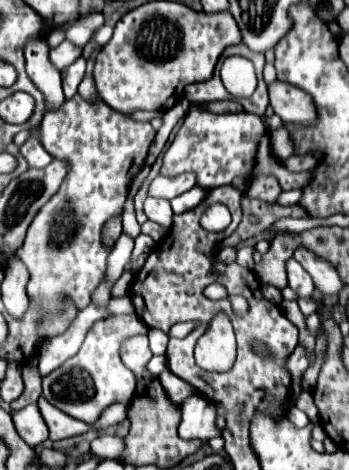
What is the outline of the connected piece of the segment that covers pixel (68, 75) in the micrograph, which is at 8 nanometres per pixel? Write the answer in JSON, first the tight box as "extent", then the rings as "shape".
{"extent":[62,58,86,98],"shape":[[[80,58],[78,62],[74,62],[66,70],[62,70],[62,87],[66,98],[72,98],[76,94],[78,84],[84,78],[84,70],[86,70],[86,60],[84,58]]]}

